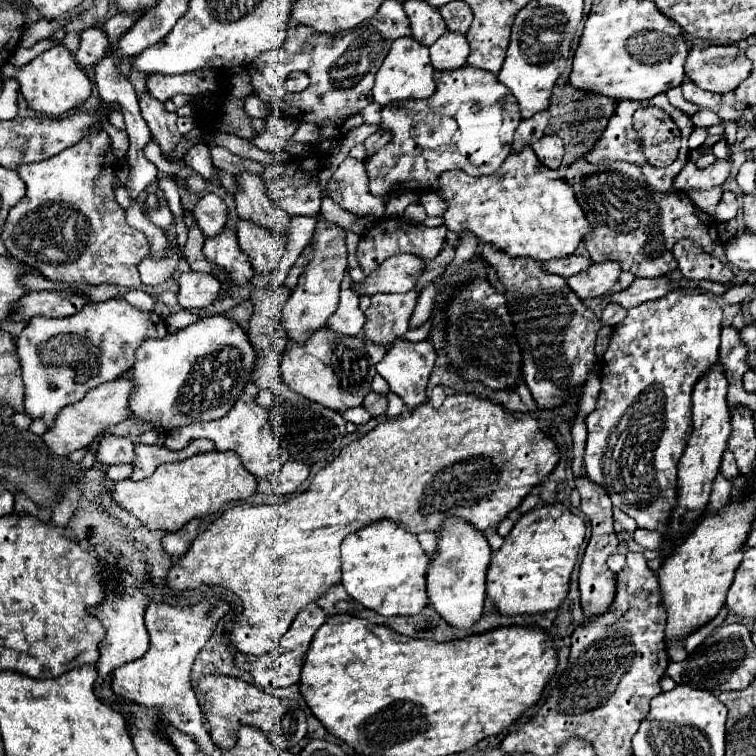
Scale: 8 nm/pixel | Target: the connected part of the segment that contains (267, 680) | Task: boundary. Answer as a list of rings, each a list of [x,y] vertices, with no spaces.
[[[312,602],[308,604],[298,616],[296,620],[292,622],[292,626],[288,628],[286,636],[282,638],[282,642],[276,646],[276,650],[268,652],[268,654],[262,654],[262,656],[248,656],[248,654],[236,654],[234,662],[238,668],[246,670],[252,674],[254,682],[258,686],[264,686],[264,688],[286,688],[286,686],[292,686],[292,684],[298,684],[300,680],[300,670],[302,670],[302,664],[304,664],[304,654],[310,646],[310,640],[314,636],[314,632],[326,622],[326,614],[324,610]]]

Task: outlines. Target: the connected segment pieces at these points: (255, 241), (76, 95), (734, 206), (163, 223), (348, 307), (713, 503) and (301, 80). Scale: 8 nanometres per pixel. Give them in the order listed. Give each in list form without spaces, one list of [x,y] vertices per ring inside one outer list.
[[[238,220],[238,244],[240,244],[240,250],[244,254],[248,254],[248,260],[254,268],[256,274],[270,274],[276,270],[276,264],[278,260],[282,258],[284,254],[284,248],[282,248],[282,242],[270,232],[270,230],[264,230],[262,226],[254,224],[254,222],[246,222],[246,220]]]
[[[54,46],[52,50],[40,54],[38,58],[34,58],[30,64],[26,64],[22,68],[8,62],[2,68],[2,76],[18,78],[20,94],[26,100],[30,110],[44,114],[44,116],[54,116],[54,118],[70,112],[78,102],[84,102],[92,92],[90,78],[76,66],[72,54],[64,46]]]
[[[724,192],[720,204],[716,206],[714,218],[718,222],[728,222],[728,220],[732,220],[736,216],[736,212],[738,212],[738,200],[736,200],[734,192]]]
[[[160,200],[158,208],[155,210],[149,209],[146,204],[145,208],[148,211],[148,218],[150,218],[150,222],[158,224],[162,230],[166,230],[166,228],[174,222],[174,216],[172,216],[172,212],[165,200]]]
[[[346,272],[342,280],[342,292],[340,292],[340,306],[328,320],[328,328],[334,332],[340,332],[344,336],[358,336],[362,326],[366,322],[364,312],[358,308],[358,296],[352,290],[352,278]]]
[[[718,474],[716,476],[716,486],[712,490],[712,498],[710,498],[710,504],[708,504],[708,510],[706,512],[718,512],[730,498],[730,492],[732,492],[732,484],[722,476]]]
[[[292,72],[286,84],[288,92],[302,92],[304,88],[308,88],[308,74],[306,72]]]

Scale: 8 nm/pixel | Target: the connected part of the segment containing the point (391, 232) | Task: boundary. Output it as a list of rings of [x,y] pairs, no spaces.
[[[380,218],[362,238],[358,244],[358,262],[364,270],[364,274],[374,272],[386,258],[388,254],[398,254],[398,252],[406,252],[406,254],[414,254],[420,258],[436,258],[444,238],[446,238],[446,230],[444,226],[438,228],[428,228],[424,224],[412,224],[404,218]]]

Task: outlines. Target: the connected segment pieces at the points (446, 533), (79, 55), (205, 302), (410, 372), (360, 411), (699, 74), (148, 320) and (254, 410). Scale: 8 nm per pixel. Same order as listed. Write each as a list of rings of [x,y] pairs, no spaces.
[[[446,520],[438,540],[438,556],[432,560],[426,578],[430,604],[444,618],[446,624],[468,630],[480,620],[486,600],[484,582],[490,556],[492,548],[488,546],[488,540],[480,530],[472,528],[472,524],[466,524],[464,520]]]
[[[88,28],[80,34],[80,48],[76,52],[76,60],[88,68],[94,66],[102,56],[106,56],[110,50],[110,42],[100,28]]]
[[[186,272],[178,278],[180,292],[178,292],[178,304],[186,310],[198,310],[210,306],[222,288],[220,280],[212,274],[200,274],[200,272]]]
[[[394,340],[394,344],[386,350],[386,356],[376,366],[376,370],[388,382],[390,392],[400,396],[404,400],[404,404],[410,410],[414,410],[416,406],[426,402],[426,384],[428,384],[428,378],[432,374],[434,360],[436,360],[436,352],[434,352],[434,346],[428,340],[422,340],[422,342]]]
[[[362,406],[346,410],[346,412],[342,412],[342,416],[344,416],[344,420],[350,420],[350,422],[354,422],[354,424],[358,424],[358,426],[360,426],[360,424],[366,424],[366,422],[372,420],[372,414],[366,412]]]
[[[736,46],[692,48],[686,60],[686,76],[702,90],[726,94],[748,78],[752,62]]]
[[[124,298],[86,304],[68,318],[32,318],[16,342],[26,388],[26,412],[32,418],[44,418],[50,426],[58,410],[82,400],[90,388],[128,372],[134,364],[134,352],[144,340],[164,338],[166,334],[166,322],[158,314],[136,310]]]
[[[242,396],[240,400],[236,400],[236,404],[230,408],[230,412],[220,418],[220,420],[212,420],[212,422],[196,422],[184,428],[174,428],[166,434],[166,448],[168,450],[180,450],[184,448],[190,440],[196,438],[208,438],[216,444],[216,450],[220,452],[236,452],[242,458],[244,468],[254,474],[256,478],[268,478],[272,474],[278,474],[280,468],[288,462],[288,452],[282,452],[276,444],[276,438],[272,436],[272,428],[268,426],[268,408],[260,408],[252,396]]]

